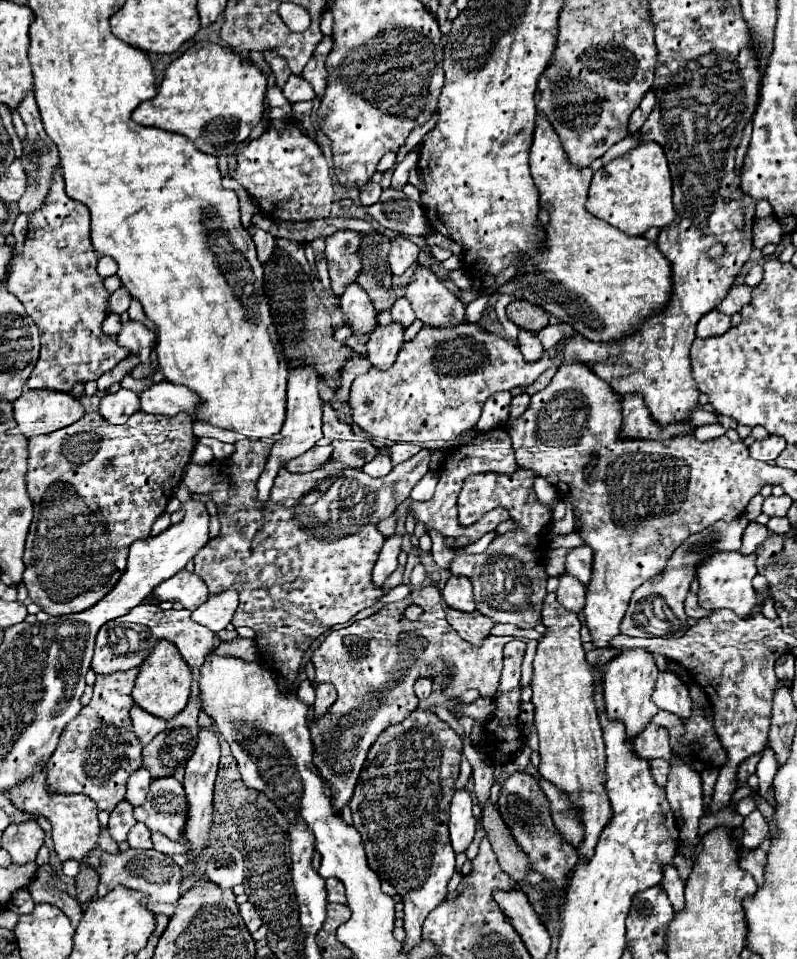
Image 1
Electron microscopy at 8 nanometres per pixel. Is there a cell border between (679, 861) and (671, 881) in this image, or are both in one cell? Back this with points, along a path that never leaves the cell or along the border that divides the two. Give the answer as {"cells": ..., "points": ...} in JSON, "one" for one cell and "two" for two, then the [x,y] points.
{"cells":"two","points":[[672,864],[675,865],[681,879],[685,883]]}

